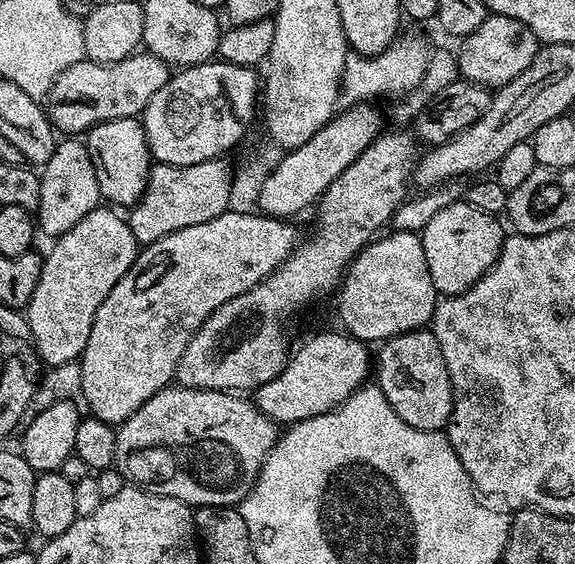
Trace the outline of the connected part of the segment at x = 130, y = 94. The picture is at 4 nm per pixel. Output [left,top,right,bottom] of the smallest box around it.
[46,50,170,134]

